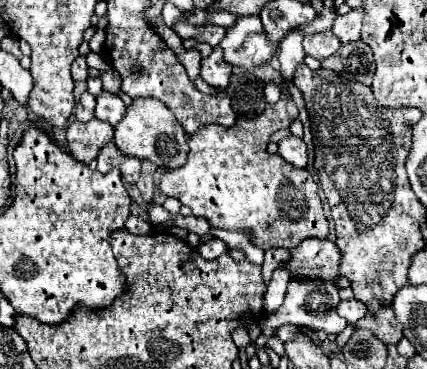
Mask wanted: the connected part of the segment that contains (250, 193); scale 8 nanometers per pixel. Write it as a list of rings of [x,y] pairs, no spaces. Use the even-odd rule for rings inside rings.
[[[294,30],[290,31],[280,43],[278,59],[282,65],[280,75],[284,79],[284,85],[282,85],[282,95],[278,103],[274,105],[268,103],[266,109],[258,117],[238,117],[232,127],[222,127],[222,125],[200,127],[200,131],[196,131],[188,139],[190,151],[188,151],[186,163],[178,169],[166,171],[160,179],[162,193],[168,197],[176,197],[182,205],[190,207],[192,215],[204,217],[208,219],[212,227],[220,227],[220,229],[230,229],[230,231],[252,229],[252,243],[264,251],[270,247],[288,247],[290,249],[290,247],[300,245],[306,237],[320,237],[320,239],[328,237],[328,219],[324,215],[324,209],[318,197],[318,185],[314,183],[312,175],[306,169],[298,169],[298,167],[292,167],[290,163],[284,163],[280,155],[266,153],[270,135],[282,127],[288,127],[292,117],[298,117],[298,109],[290,95],[288,85],[292,81],[294,69],[298,67],[298,59],[292,59],[292,57],[304,57],[303,39],[303,33]]]

